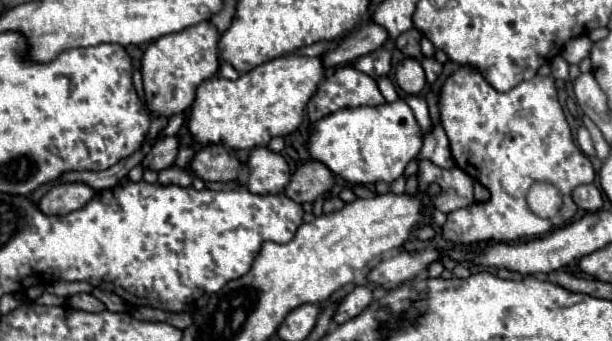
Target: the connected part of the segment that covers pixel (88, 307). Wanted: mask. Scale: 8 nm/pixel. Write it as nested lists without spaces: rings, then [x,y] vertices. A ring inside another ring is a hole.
[[[75,294],[69,298],[69,306],[85,310],[85,312],[103,312],[105,304],[97,300],[93,294]]]

